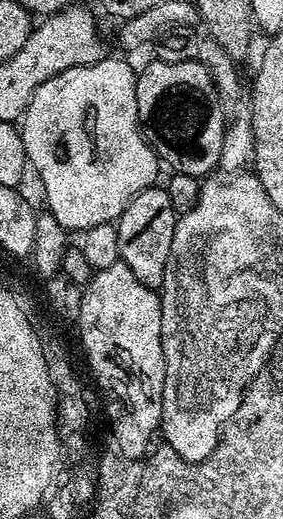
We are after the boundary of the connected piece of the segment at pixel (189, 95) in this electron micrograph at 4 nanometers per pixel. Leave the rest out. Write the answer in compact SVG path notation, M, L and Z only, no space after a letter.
M152 60L137 75L136 108L138 109L138 125L154 153L163 163L171 167L171 171L180 174L191 174L201 179L211 169L217 167L220 160L220 148L224 144L224 132L228 122L218 102L209 72L197 60L187 62L164 62Z

